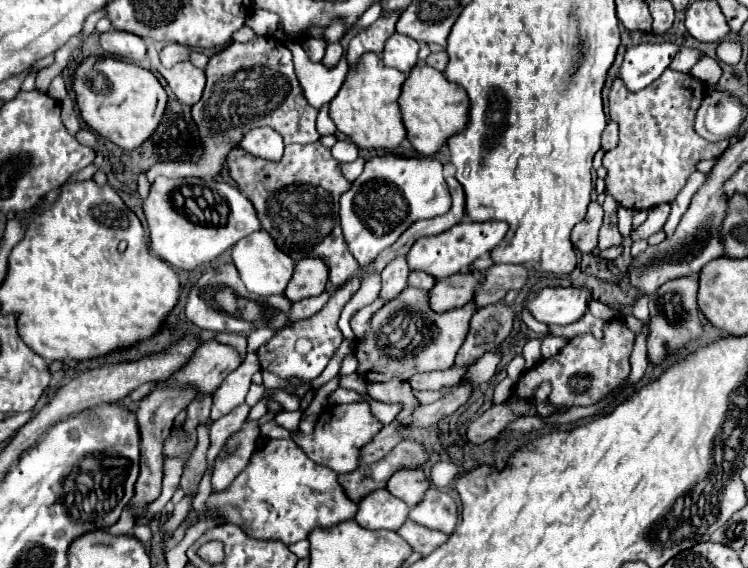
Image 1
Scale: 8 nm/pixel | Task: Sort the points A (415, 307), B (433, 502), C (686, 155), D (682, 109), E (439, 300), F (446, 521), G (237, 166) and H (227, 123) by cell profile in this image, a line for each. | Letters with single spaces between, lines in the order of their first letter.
A
B F
C D
E
G
H

